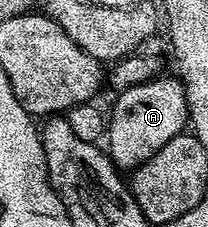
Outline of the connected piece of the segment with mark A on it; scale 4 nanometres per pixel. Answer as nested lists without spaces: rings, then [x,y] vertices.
[[[161,74],[154,80],[130,86],[115,99],[112,116],[110,112],[106,120],[106,151],[120,170],[135,170],[142,162],[154,158],[154,154],[158,154],[170,138],[181,135],[189,123],[184,84],[175,75]]]

